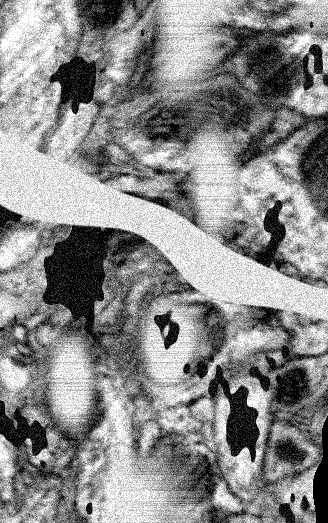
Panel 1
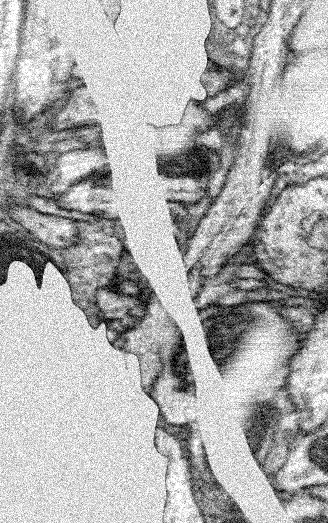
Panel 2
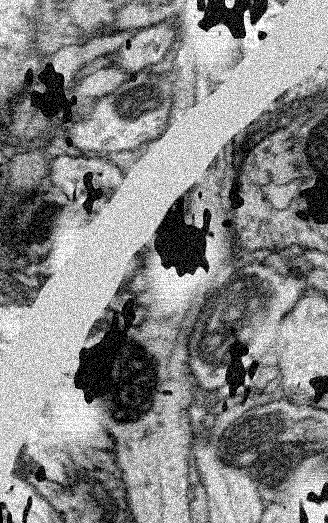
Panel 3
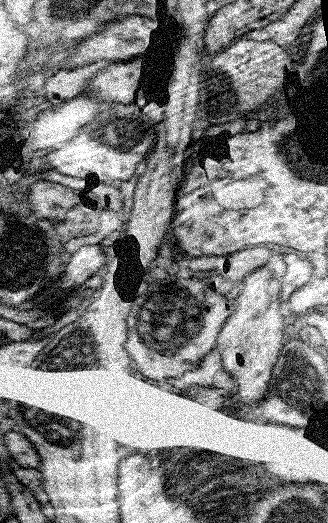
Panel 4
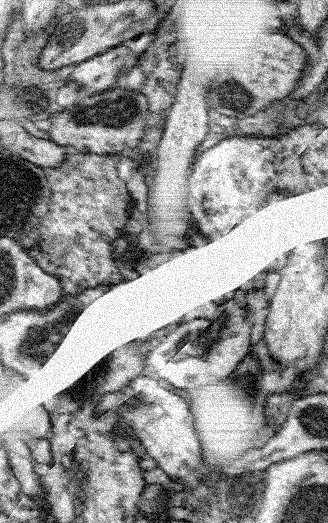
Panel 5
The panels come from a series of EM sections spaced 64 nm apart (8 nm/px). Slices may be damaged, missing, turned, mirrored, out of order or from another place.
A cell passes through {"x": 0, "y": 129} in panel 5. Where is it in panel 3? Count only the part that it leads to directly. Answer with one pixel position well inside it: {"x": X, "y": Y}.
{"x": 72, "y": 176}

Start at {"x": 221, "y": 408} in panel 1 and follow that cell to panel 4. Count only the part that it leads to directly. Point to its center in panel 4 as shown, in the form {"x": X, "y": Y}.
{"x": 252, "y": 340}

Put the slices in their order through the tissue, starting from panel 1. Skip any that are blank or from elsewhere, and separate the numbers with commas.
1, 3, 4, 2, 5

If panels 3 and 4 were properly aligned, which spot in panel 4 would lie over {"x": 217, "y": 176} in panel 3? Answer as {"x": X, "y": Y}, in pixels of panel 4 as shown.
{"x": 163, "y": 182}

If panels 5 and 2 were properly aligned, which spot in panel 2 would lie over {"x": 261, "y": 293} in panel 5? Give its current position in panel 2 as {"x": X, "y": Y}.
{"x": 295, "y": 317}

